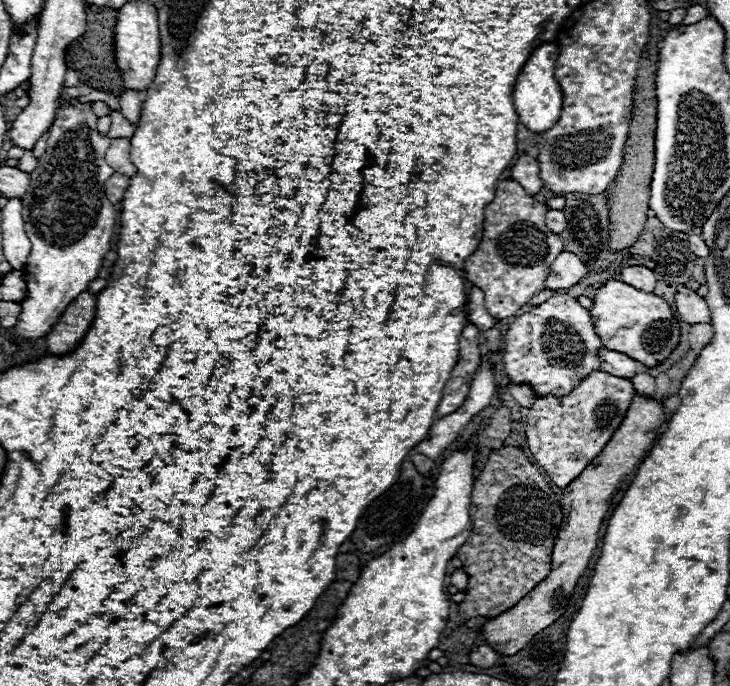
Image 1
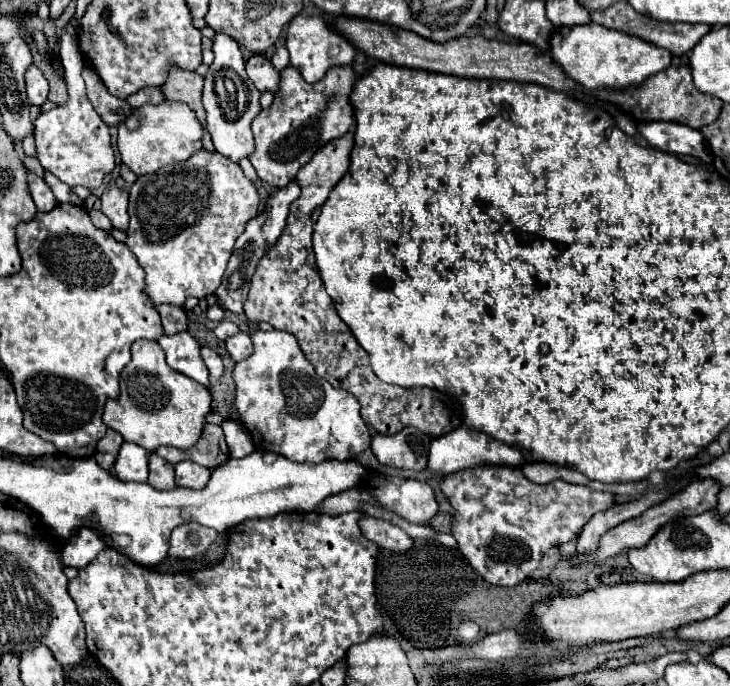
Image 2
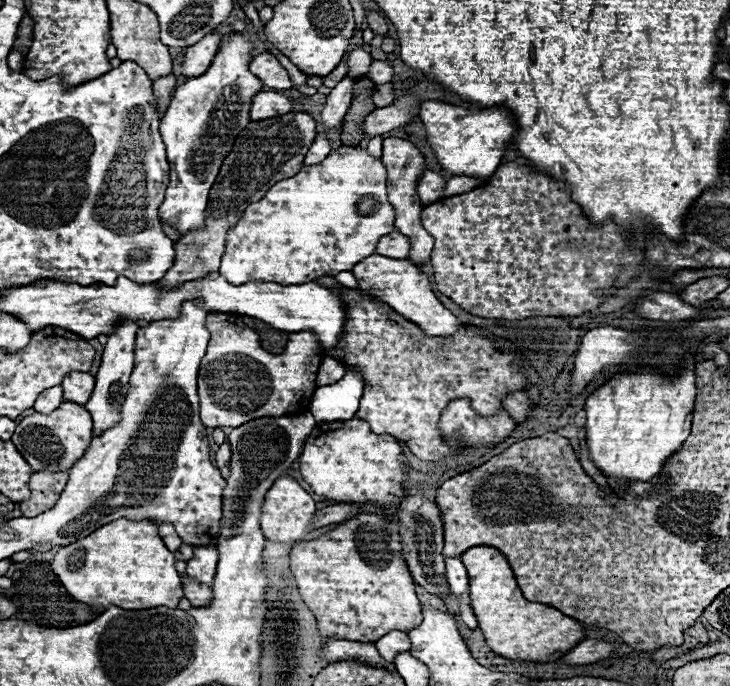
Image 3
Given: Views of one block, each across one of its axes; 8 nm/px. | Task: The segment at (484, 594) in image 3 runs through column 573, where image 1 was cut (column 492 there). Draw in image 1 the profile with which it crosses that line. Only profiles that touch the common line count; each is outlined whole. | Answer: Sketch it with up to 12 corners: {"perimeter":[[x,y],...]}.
{"perimeter":[[636,394],[604,452],[562,490],[550,574],[480,634],[502,656],[562,616],[610,496],[664,424]]}

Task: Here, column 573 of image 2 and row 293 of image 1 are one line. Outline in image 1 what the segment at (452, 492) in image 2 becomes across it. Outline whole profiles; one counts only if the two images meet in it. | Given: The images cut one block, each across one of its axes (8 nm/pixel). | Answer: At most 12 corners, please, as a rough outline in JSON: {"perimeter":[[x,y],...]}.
{"perimeter":[[512,178],[464,262],[486,310],[514,316],[564,250]]}

